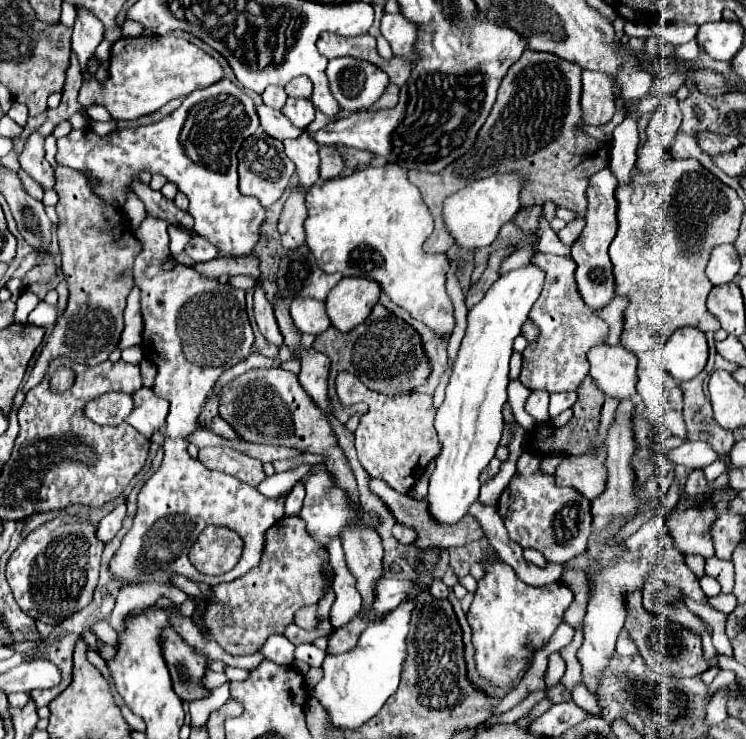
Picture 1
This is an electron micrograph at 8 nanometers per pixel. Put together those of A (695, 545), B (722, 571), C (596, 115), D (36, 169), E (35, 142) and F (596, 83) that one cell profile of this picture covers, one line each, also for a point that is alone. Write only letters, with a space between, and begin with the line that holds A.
A
B
C F
D E

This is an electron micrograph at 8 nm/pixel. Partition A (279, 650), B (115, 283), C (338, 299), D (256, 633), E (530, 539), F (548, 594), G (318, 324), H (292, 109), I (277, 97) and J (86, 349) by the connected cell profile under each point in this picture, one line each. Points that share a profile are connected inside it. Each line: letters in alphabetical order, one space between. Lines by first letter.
A
B J
C
D
E
F
G
H
I

